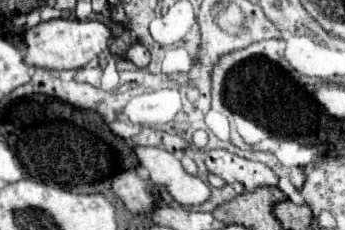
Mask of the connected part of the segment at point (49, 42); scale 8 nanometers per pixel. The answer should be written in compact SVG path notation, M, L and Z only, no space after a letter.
M50 19L38 23L24 33L26 63L46 69L80 69L100 57L112 41L112 31L100 21L78 21L78 19Z

